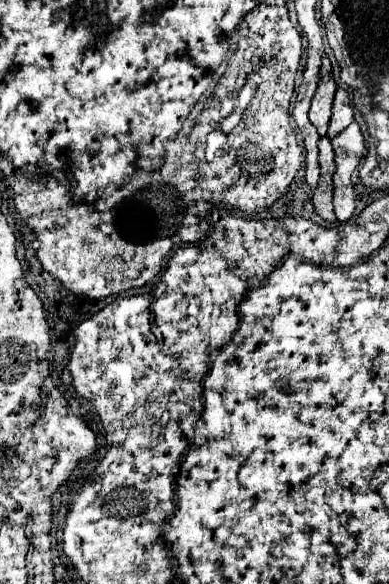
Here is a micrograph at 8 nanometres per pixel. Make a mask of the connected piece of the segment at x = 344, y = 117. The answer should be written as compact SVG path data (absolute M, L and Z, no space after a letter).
M338 89L334 103L332 103L332 117L330 117L330 129L328 129L328 137L338 135L340 131L344 131L350 123L354 121L354 113L350 107L350 97L346 89Z

